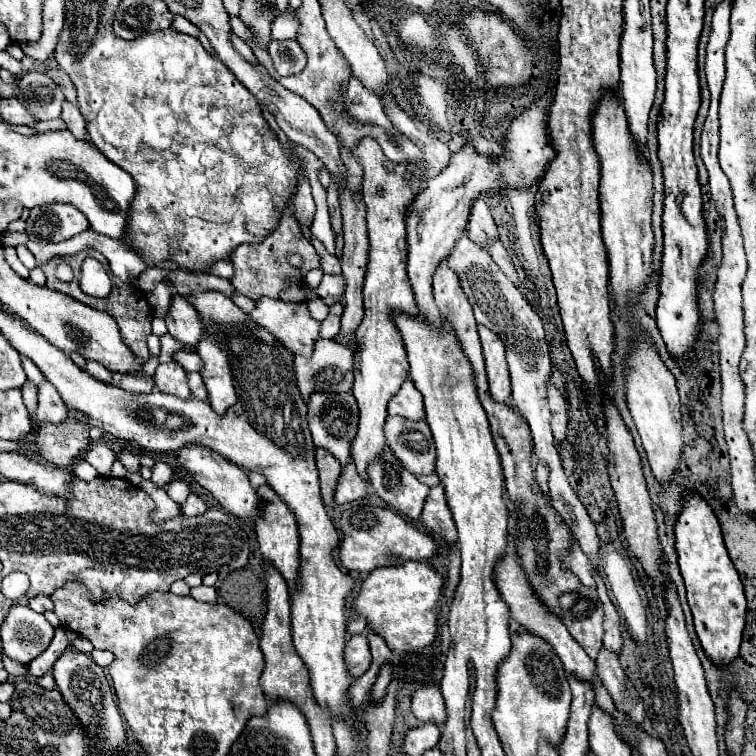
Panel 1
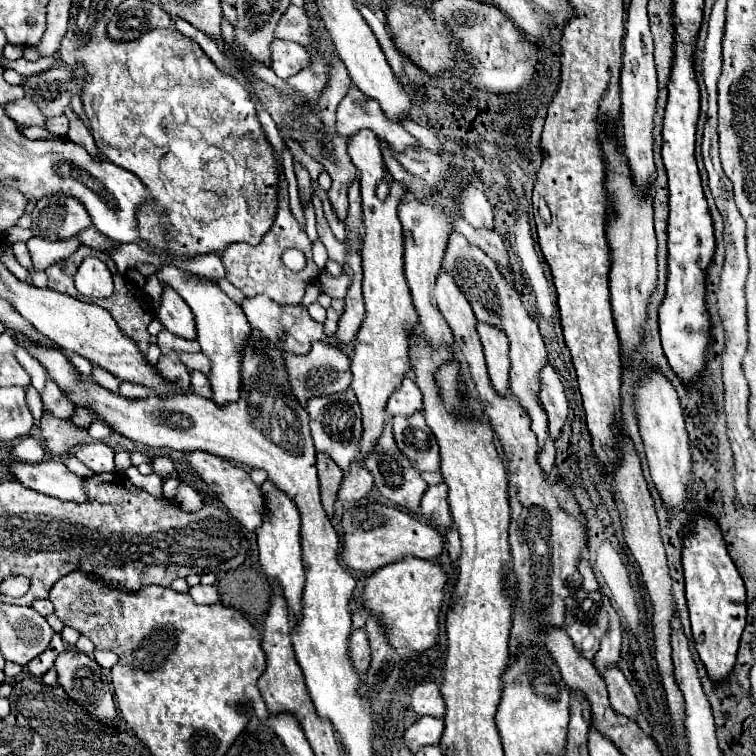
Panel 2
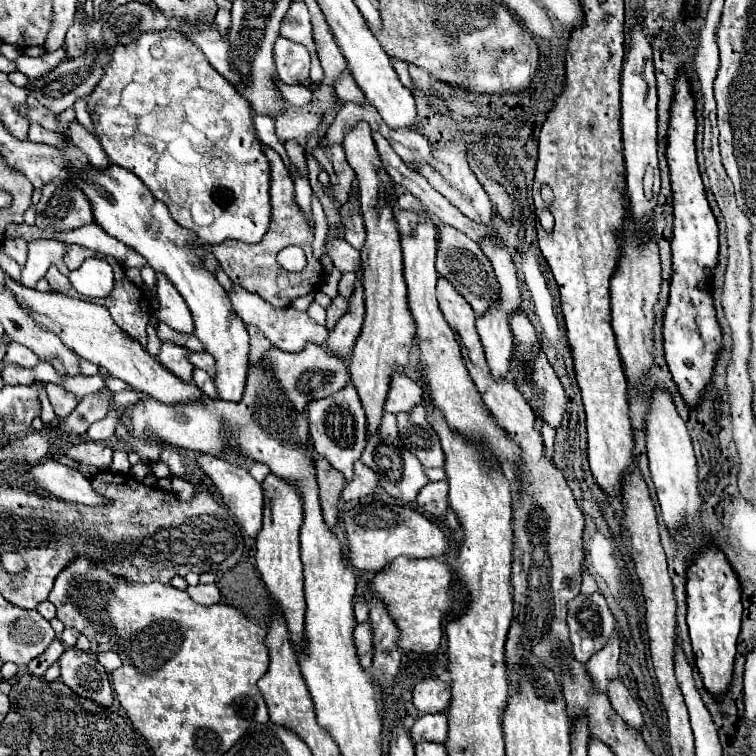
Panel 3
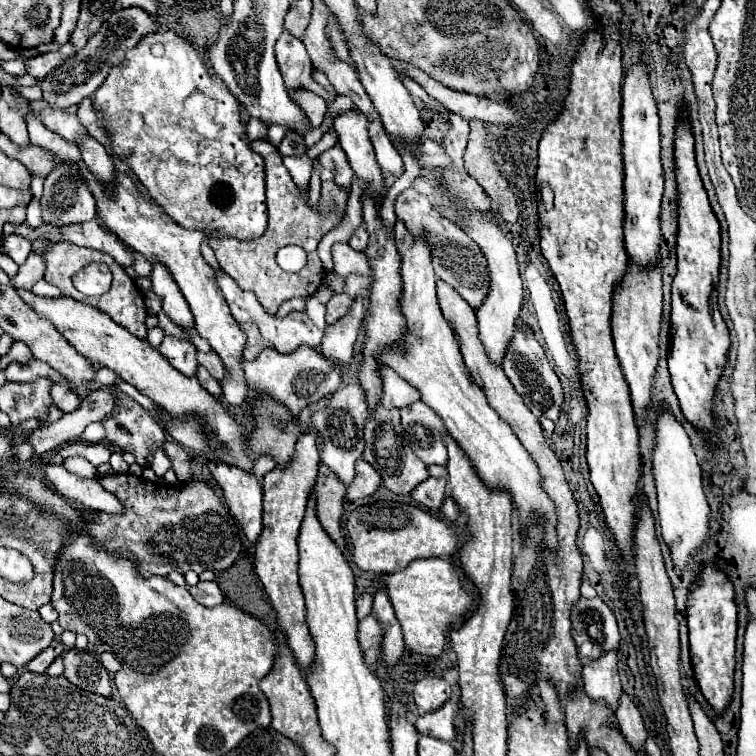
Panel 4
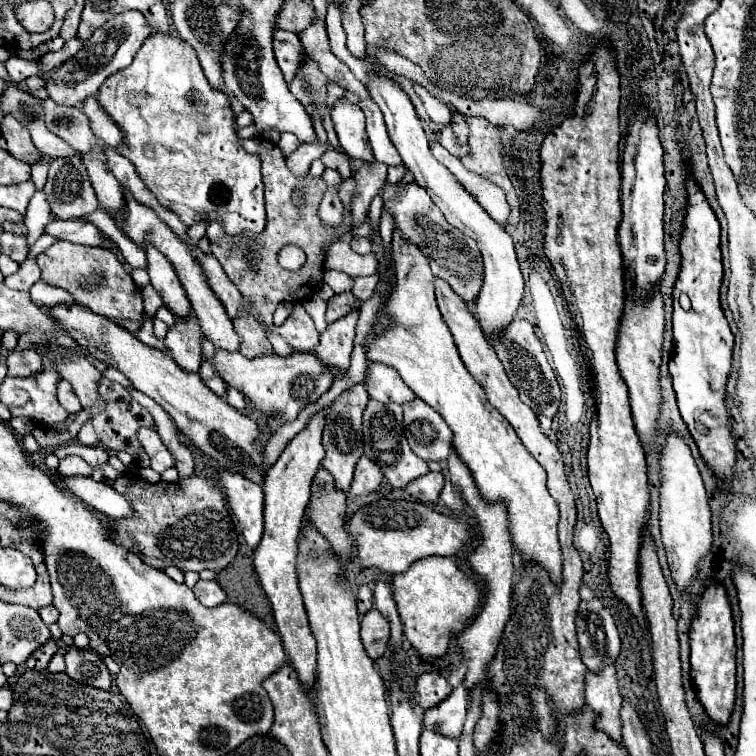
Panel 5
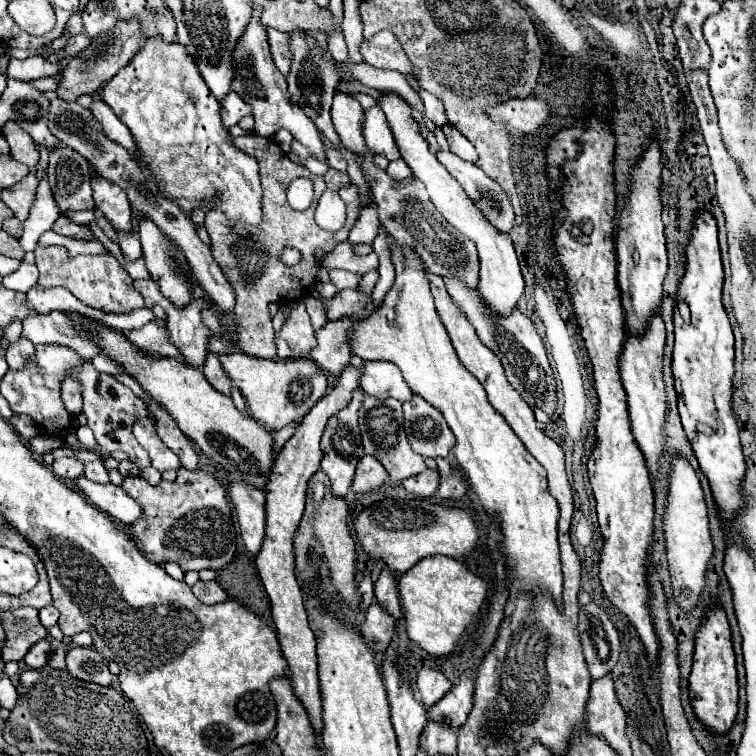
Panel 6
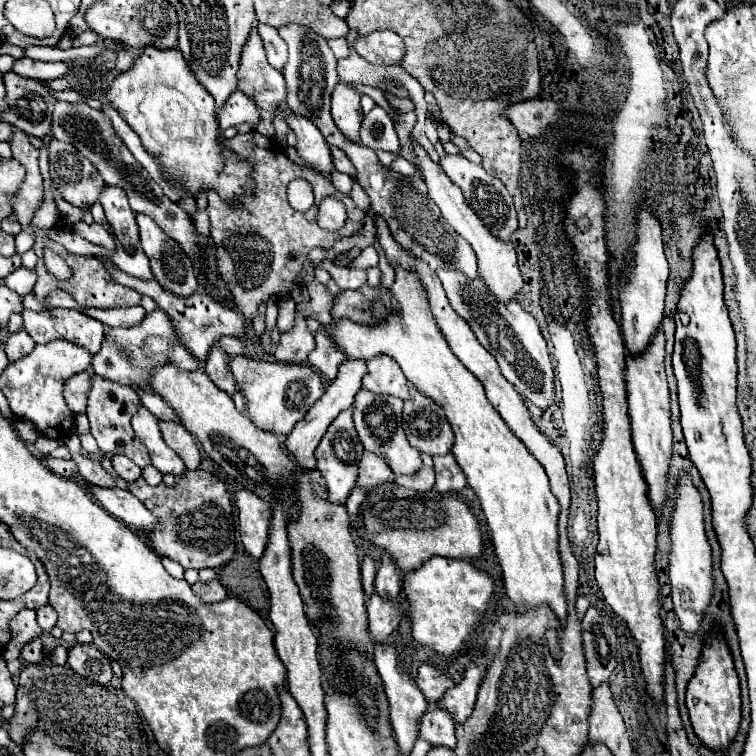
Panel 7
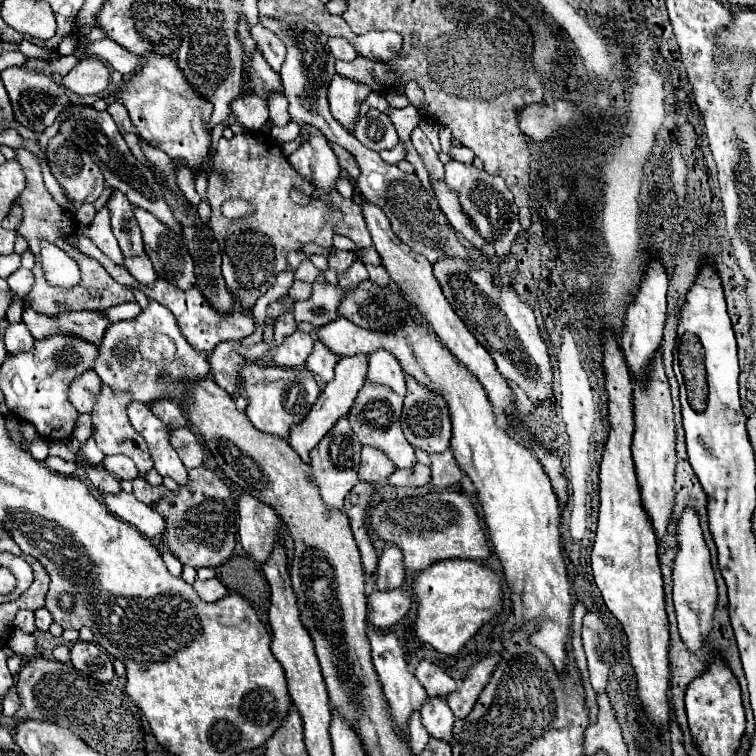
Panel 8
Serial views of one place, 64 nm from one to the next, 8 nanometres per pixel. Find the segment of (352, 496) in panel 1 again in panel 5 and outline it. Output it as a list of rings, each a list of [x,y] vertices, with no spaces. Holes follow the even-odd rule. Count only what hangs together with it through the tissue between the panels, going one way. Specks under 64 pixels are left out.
[[[360,458],[356,462],[356,470],[354,470],[354,480],[352,480],[352,486],[348,490],[348,496],[364,496],[364,494],[370,494],[374,492],[380,482],[382,482],[382,472],[380,472],[380,466],[376,466],[370,458]]]

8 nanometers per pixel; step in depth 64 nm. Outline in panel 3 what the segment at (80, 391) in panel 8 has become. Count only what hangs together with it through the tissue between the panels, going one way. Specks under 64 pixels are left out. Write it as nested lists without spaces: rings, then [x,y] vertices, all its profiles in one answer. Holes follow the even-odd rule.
[[[46,384],[46,392],[48,392],[48,400],[54,406],[54,412],[56,412],[58,418],[66,418],[78,404],[74,394],[64,390],[58,384]]]

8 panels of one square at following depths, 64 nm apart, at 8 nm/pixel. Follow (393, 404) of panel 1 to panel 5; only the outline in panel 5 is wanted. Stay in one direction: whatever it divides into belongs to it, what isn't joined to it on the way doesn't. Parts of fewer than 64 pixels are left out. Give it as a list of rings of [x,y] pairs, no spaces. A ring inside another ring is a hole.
[[[370,362],[364,386],[370,398],[382,404],[388,404],[388,402],[404,404],[416,398],[416,394],[404,384],[404,380],[400,378],[400,374],[396,374],[396,370],[378,362]]]

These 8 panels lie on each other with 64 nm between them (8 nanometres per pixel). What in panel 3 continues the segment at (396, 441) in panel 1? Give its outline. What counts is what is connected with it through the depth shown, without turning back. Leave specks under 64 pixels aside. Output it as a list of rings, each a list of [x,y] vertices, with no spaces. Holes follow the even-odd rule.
[[[420,404],[408,414],[398,414],[396,422],[402,446],[412,452],[424,468],[442,468],[444,452],[440,450],[436,432],[426,420],[426,406]]]

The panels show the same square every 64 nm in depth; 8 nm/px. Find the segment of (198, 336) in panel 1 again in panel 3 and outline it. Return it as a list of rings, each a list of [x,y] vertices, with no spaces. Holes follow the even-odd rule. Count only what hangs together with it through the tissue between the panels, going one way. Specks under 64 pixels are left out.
[[[158,276],[156,298],[158,298],[158,304],[160,304],[160,308],[156,312],[158,322],[168,324],[176,332],[184,332],[184,334],[194,332],[192,314],[190,314],[186,302],[184,302],[184,298],[180,298],[178,290],[164,276]]]

